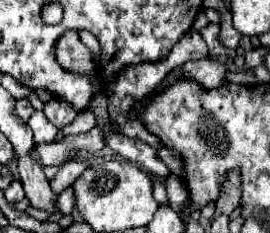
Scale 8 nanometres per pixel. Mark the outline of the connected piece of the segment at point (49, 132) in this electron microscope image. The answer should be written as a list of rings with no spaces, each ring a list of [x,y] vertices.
[[[35,112],[29,122],[27,122],[33,130],[33,136],[35,136],[35,144],[41,144],[41,142],[55,142],[55,136],[57,136],[57,128],[43,116],[43,112]]]

